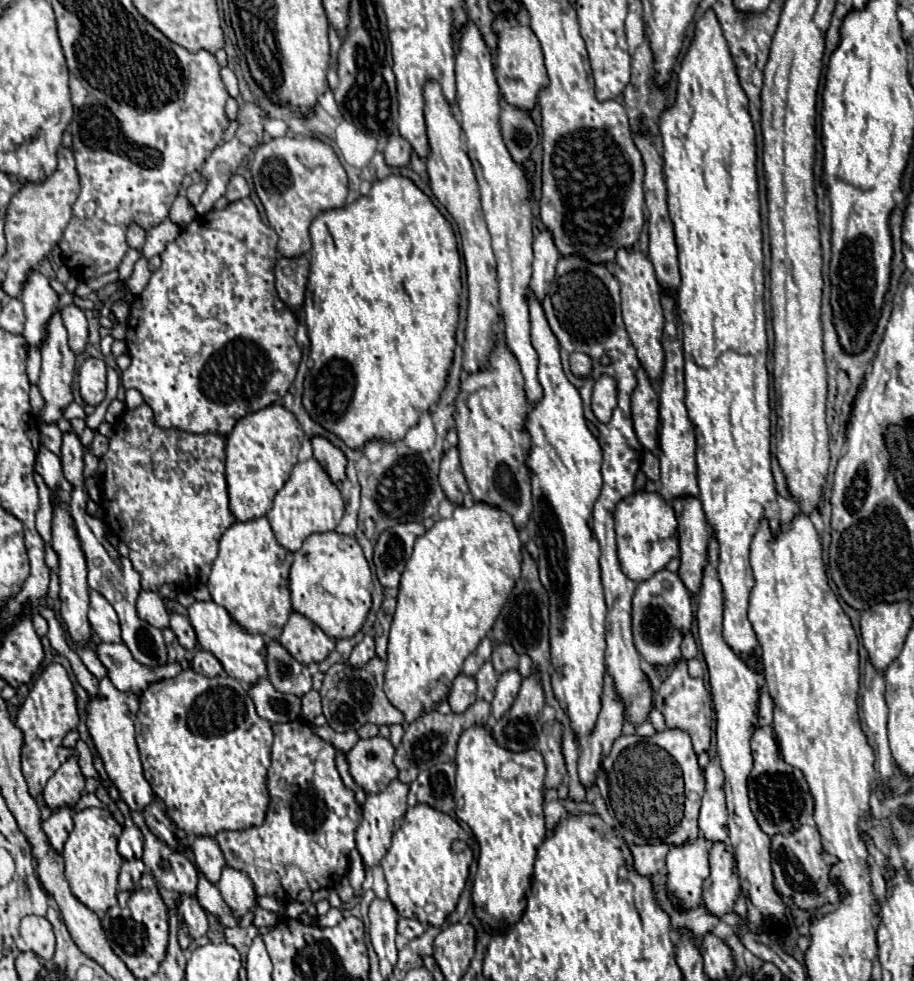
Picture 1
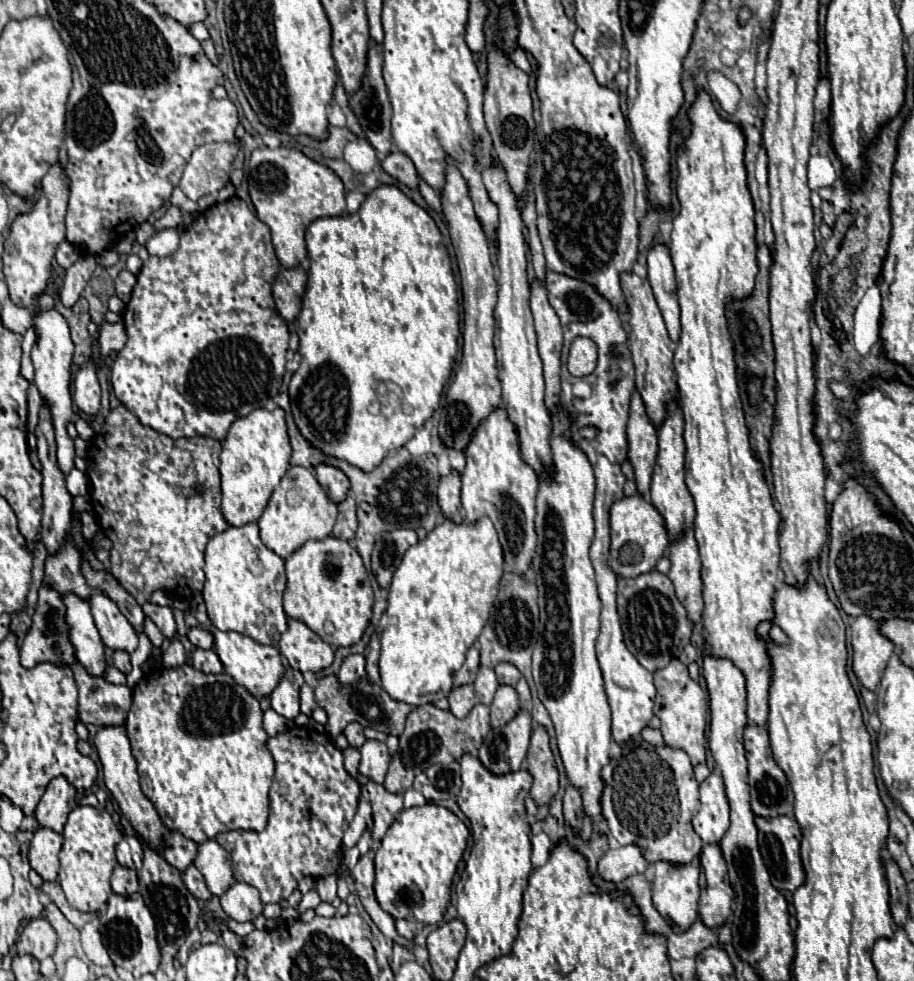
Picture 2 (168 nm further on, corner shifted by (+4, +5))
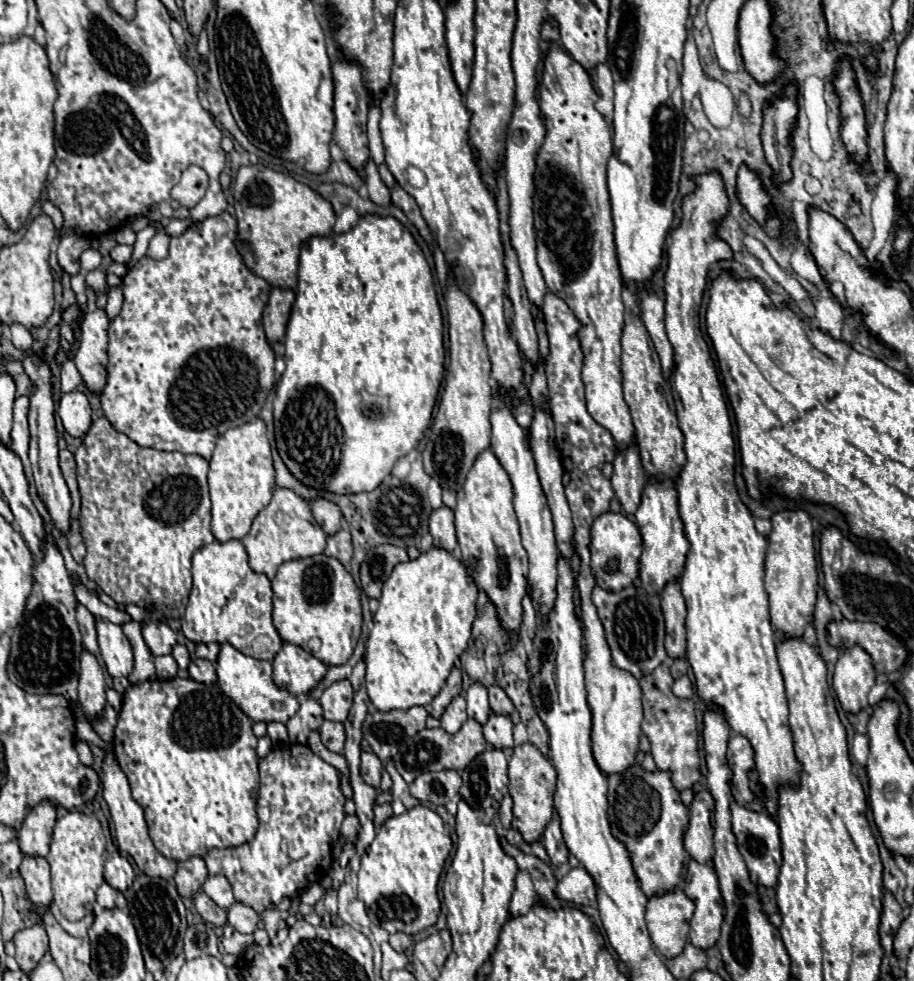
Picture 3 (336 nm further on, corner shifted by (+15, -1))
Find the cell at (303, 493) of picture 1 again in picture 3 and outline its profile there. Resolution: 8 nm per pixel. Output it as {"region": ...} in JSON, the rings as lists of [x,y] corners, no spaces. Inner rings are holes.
{"region":[[[276,487],[270,503],[256,515],[250,533],[242,539],[242,543],[248,551],[250,567],[272,579],[284,561],[322,553],[326,547],[326,533],[314,521],[310,513],[310,503],[306,499],[296,495],[292,489]]]}

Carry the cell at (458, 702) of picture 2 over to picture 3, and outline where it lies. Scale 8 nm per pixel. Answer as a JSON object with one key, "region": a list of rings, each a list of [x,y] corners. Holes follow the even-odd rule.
{"region":[[[458,695],[452,699],[452,703],[446,707],[446,711],[440,717],[442,721],[442,729],[448,733],[456,733],[462,723],[466,721],[466,701]]]}

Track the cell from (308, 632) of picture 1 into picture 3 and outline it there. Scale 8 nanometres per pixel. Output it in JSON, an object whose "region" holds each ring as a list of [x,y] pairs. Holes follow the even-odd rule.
{"region":[[[284,643],[272,661],[274,683],[292,695],[308,693],[326,675],[326,665],[310,651],[298,645]]]}

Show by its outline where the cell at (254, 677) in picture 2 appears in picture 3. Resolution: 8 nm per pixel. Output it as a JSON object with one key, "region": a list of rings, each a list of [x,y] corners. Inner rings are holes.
{"region":[[[228,643],[220,645],[220,653],[216,659],[216,673],[220,689],[252,719],[252,721],[282,721],[288,723],[290,717],[296,715],[300,707],[296,697],[290,695],[286,689],[280,689],[272,681],[272,665],[268,661],[256,661],[252,657],[242,655]]]}

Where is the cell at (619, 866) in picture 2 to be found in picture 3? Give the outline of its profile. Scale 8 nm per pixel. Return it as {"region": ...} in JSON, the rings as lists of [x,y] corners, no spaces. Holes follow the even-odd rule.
{"region":[[[578,865],[568,875],[564,875],[556,887],[556,893],[564,901],[574,901],[576,905],[596,905],[596,883],[590,873]]]}

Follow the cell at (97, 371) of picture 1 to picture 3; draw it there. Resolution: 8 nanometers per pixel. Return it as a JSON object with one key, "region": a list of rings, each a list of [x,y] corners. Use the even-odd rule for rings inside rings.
{"region":[[[82,391],[64,393],[60,399],[58,415],[72,437],[82,437],[90,427],[90,415],[92,415],[88,397]]]}

